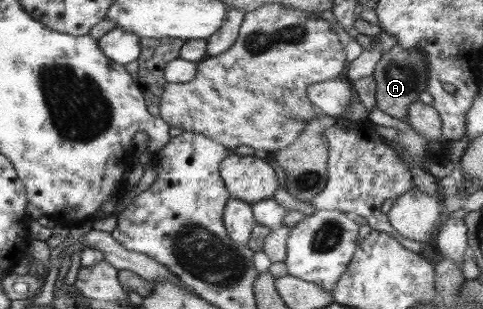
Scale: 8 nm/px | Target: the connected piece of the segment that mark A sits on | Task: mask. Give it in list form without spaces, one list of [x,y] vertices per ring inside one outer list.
[[[390,46],[381,52],[372,72],[375,80],[375,108],[389,114],[393,118],[405,120],[407,109],[412,102],[418,100],[419,94],[427,90],[427,61],[419,49]]]

